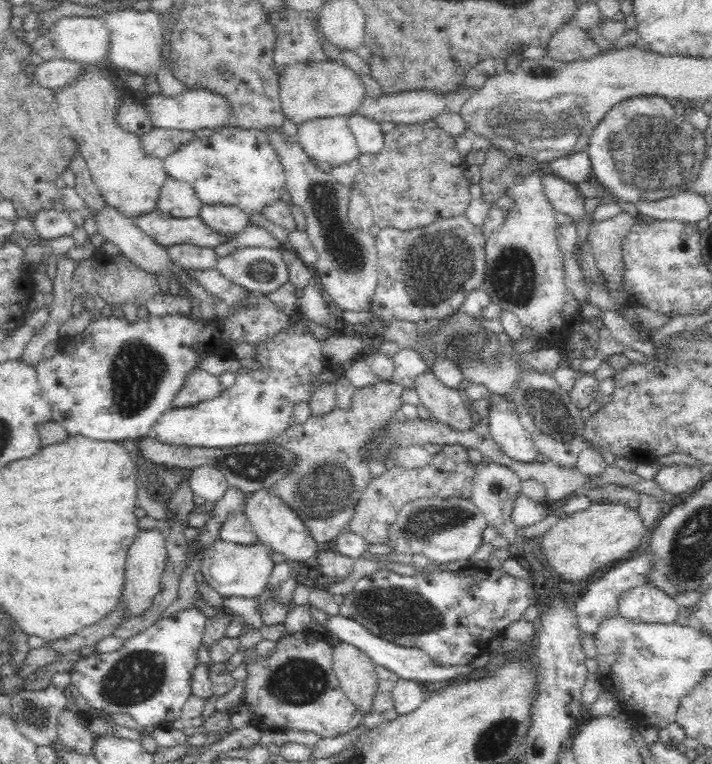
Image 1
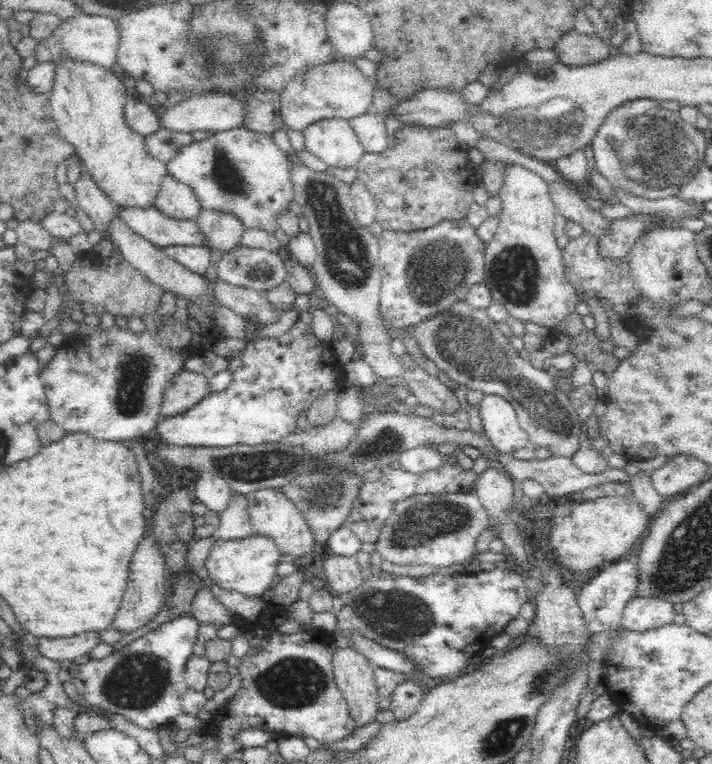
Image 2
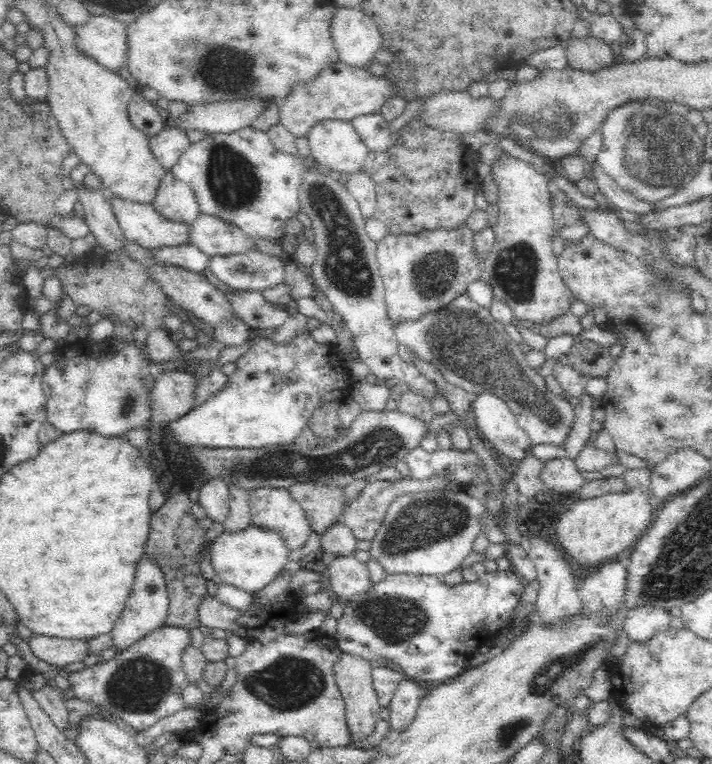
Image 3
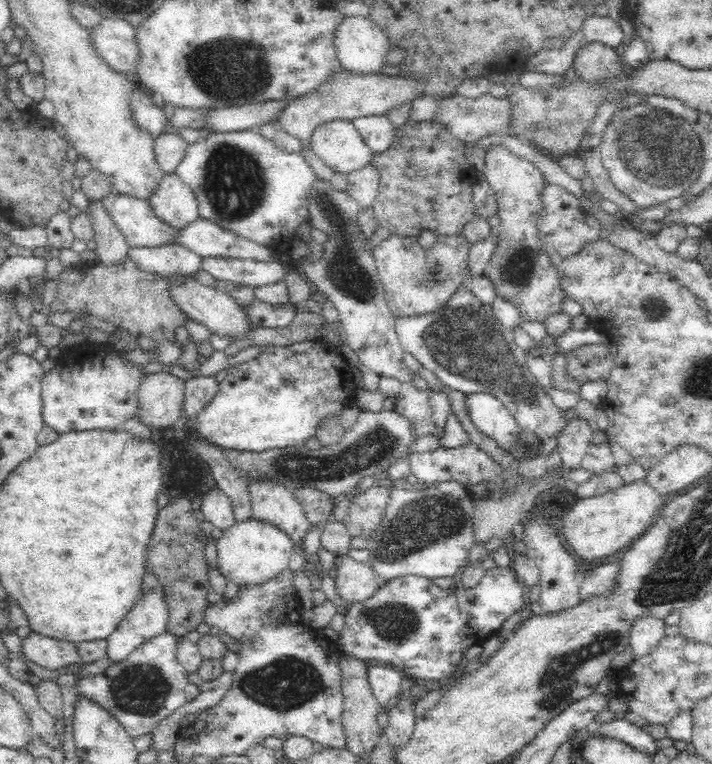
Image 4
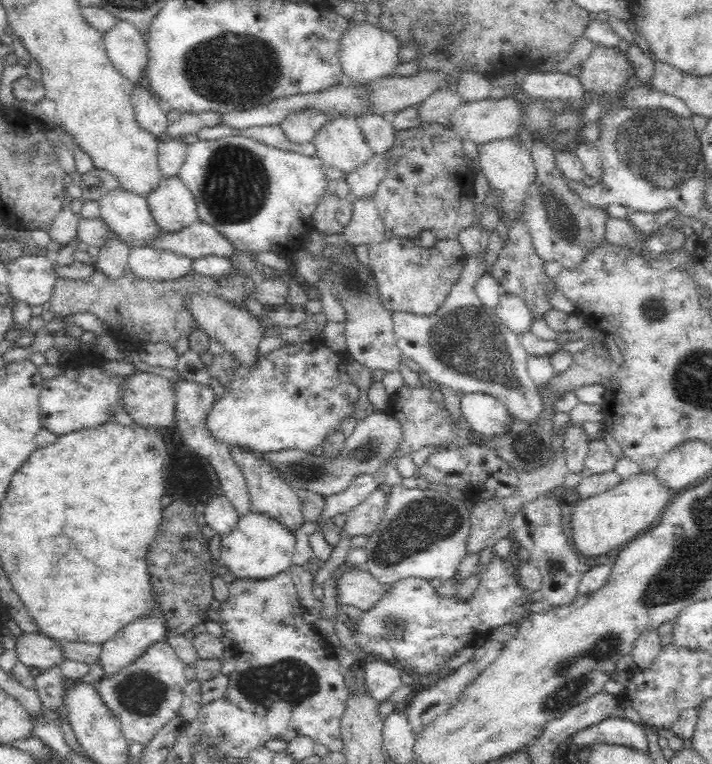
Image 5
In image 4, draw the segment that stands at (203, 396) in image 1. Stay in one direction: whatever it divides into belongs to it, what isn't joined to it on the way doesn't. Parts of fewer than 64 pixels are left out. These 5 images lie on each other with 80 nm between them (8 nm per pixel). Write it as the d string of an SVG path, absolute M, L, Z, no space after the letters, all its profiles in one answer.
M160 372L150 374L142 382L138 399L141 400L140 412L138 416L142 424L149 428L158 428L164 430L171 424L178 423L184 418L184 407L187 392L187 382L184 378L178 378L174 374Z

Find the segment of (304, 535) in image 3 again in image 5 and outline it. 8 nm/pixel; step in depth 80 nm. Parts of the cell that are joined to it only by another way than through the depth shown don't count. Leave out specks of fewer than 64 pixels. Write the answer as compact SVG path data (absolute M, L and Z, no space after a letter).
M235 444L229 446L229 449L232 460L240 467L246 479L249 499L251 500L251 510L272 516L272 519L278 520L278 523L284 525L286 529L290 529L292 533L296 532L306 522L301 511L301 502L297 491L286 482L286 479L281 476L278 470L273 468L271 462L261 456L261 453L259 454L246 447L235 446Z

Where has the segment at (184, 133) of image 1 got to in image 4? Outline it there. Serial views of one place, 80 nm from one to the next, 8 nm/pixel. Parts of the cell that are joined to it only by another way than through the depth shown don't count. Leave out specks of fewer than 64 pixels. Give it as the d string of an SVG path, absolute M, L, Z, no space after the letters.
M166 129L162 134L153 138L155 159L163 173L175 172L189 146L176 130Z

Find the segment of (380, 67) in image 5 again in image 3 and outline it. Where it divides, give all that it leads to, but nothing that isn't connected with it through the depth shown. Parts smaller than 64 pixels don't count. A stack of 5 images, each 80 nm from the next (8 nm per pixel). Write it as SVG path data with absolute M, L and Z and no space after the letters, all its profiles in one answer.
M337 5L329 26L339 61L350 66L364 67L374 62L381 36L378 27L362 8Z

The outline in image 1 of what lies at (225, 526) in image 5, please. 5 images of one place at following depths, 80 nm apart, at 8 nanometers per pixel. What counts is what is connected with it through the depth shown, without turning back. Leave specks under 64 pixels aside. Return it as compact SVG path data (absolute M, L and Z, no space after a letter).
M201 464L189 470L187 481L193 494L206 501L214 502L228 488L226 477L214 465Z

